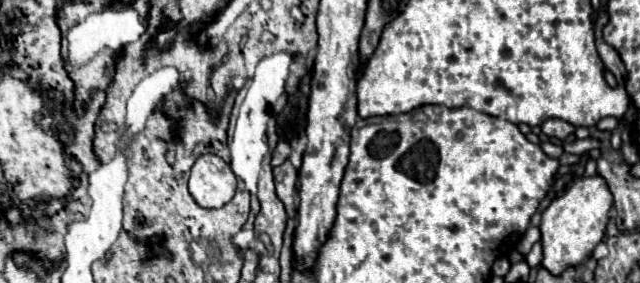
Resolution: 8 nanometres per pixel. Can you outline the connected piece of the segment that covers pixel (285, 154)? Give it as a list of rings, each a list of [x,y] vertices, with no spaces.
[[[279,141],[279,145],[277,145],[277,147],[275,147],[275,151],[273,151],[273,159],[271,159],[271,165],[273,165],[273,167],[277,167],[277,165],[285,163],[285,161],[289,159],[289,153],[291,153],[289,145],[287,145],[285,141]]]

